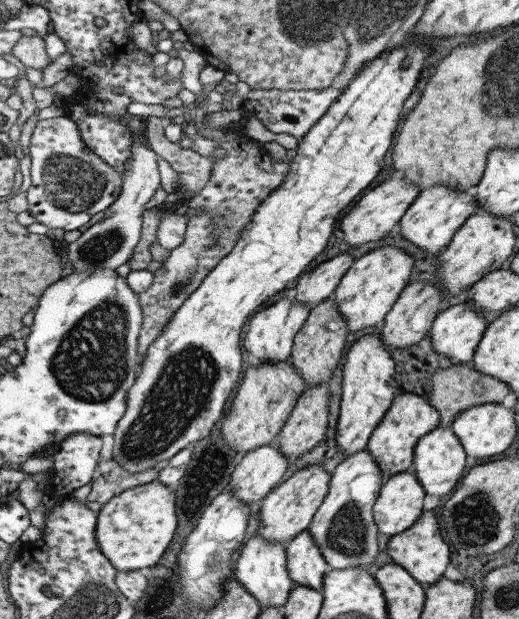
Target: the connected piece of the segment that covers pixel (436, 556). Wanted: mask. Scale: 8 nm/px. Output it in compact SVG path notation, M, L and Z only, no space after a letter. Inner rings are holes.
M437 510L423 511L410 528L390 536L386 543L386 554L390 557L391 562L399 564L423 587L440 579L450 560L450 550L440 536L437 519Z

